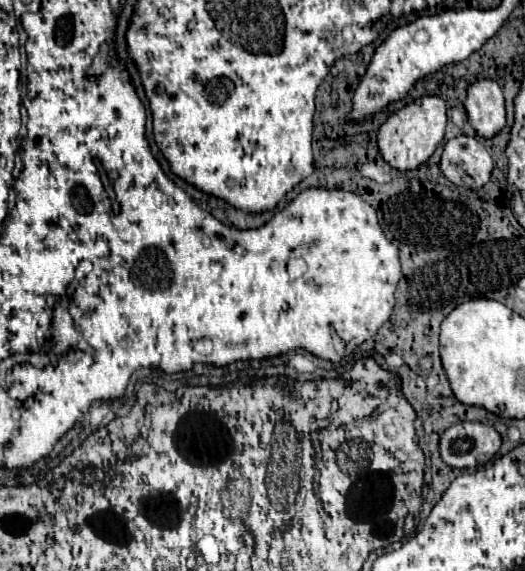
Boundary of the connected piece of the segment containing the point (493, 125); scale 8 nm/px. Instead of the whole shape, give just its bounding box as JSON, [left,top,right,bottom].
[465,79,507,139]

